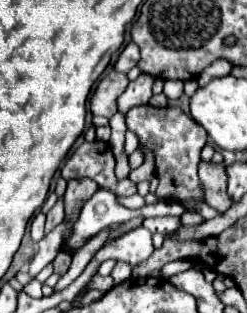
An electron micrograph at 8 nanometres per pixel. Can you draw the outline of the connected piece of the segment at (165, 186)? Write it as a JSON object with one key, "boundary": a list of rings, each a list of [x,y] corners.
{"boundary":[[[139,105],[131,107],[125,113],[127,129],[139,137],[139,151],[153,151],[155,155],[155,175],[159,179],[159,187],[155,191],[157,199],[161,201],[201,201],[203,187],[197,177],[197,163],[200,152],[207,141],[205,129],[195,123],[187,113],[179,107],[153,107],[153,105]]]}

